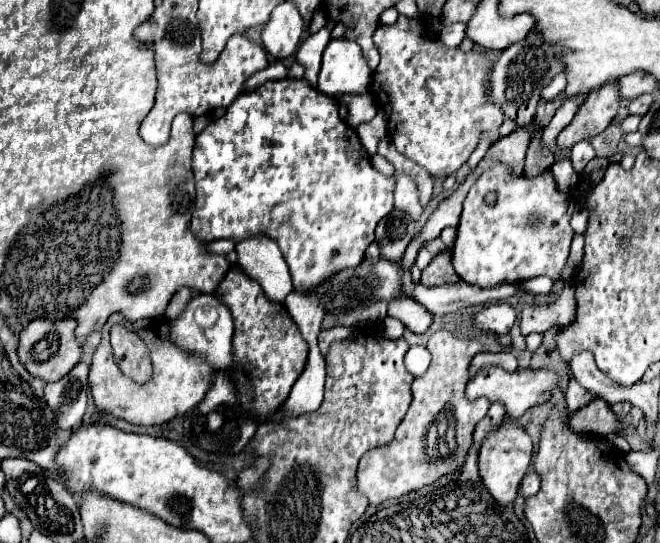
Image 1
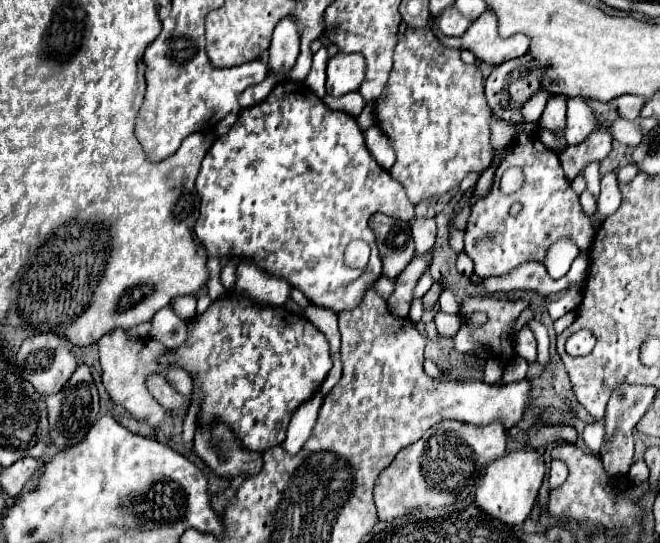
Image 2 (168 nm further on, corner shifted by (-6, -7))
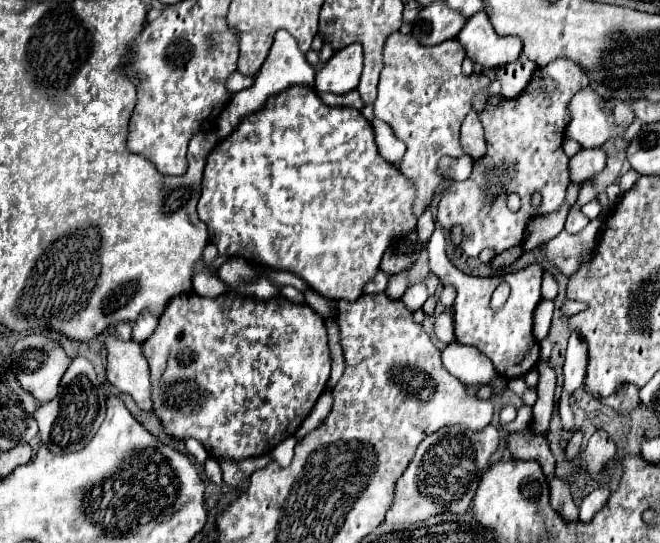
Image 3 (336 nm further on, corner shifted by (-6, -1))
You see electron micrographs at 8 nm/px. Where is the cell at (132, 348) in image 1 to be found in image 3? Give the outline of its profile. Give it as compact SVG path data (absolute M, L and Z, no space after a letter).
M194 293L174 297L174 301L170 301L168 309L162 313L158 329L150 335L148 341L144 341L142 351L152 373L154 413L162 421L164 429L178 439L188 439L188 437L198 439L208 449L208 453L216 459L242 459L242 457L258 457L270 453L278 445L278 441L284 441L298 431L298 427L314 407L316 399L326 389L326 381L330 377L330 349L328 349L324 319L318 313L314 313L308 305L294 305L282 295L272 297L270 301L250 301L250 297L234 297L232 293L224 293L214 299L208 297L204 299Z

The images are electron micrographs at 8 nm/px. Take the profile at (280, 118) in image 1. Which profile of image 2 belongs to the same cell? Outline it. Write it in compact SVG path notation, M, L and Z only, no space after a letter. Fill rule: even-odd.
M302 81L278 83L262 103L240 111L238 121L232 125L232 129L226 135L218 137L216 143L206 153L206 157L202 161L202 167L200 167L200 173L198 173L198 179L196 179L196 189L198 189L198 195L200 195L200 217L194 225L194 233L198 235L198 239L202 241L202 245L206 247L210 257L236 255L236 257L242 257L242 259L250 259L250 261L258 263L258 267L262 267L262 271L266 271L270 275L276 275L280 279L286 279L292 287L298 287L310 299L310 303L314 303L318 307L332 309L336 313L352 311L358 305L358 301L362 301L362 295L366 293L366 289L382 275L382 261L378 259L376 241L374 241L374 233L368 227L368 219L374 213L388 213L388 217L394 217L394 219L400 219L400 221L410 221L414 217L414 205L406 197L406 191L404 191L402 183L392 179L392 175L384 167L380 167L376 163L376 159L370 155L370 151L364 143L364 135L362 135L356 119L352 115L344 113L344 111L330 111L322 103L322 99L316 97L316 93L308 85L304 85ZM354 239L364 239L372 247L370 261L364 269L350 269L344 263L344 249Z

